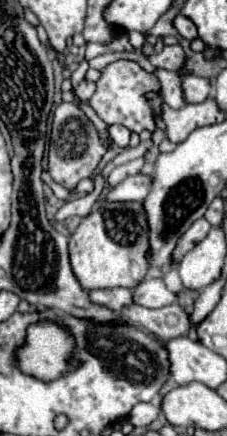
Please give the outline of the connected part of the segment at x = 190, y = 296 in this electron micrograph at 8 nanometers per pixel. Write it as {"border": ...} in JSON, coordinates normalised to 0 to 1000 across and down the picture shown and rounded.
{"border":[[[802,665],[802,670],[784,670],[784,697],[828,716],[828,720],[846,720],[846,706],[855,706],[855,688],[863,688],[863,679],[872,679],[872,670],[863,665]]]}

